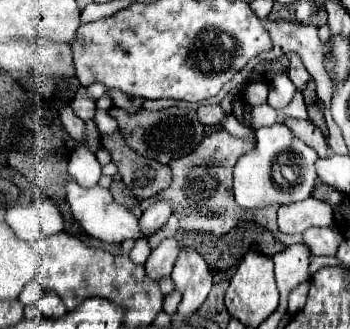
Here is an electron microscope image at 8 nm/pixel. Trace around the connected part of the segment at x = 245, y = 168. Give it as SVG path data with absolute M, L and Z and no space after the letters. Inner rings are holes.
M284 123L260 127L255 131L255 147L242 155L234 167L234 195L236 203L244 209L256 209L266 205L286 205L302 201L310 195L316 183L314 161L316 151L300 141Z

